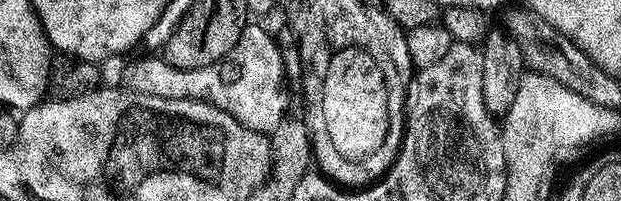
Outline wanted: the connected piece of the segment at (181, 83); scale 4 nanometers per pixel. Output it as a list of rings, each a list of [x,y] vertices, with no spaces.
[[[248,24],[234,49],[218,62],[204,68],[176,68],[162,56],[142,58],[127,68],[125,85],[136,94],[207,102],[228,112],[228,116],[249,130],[269,135],[284,121],[286,98],[282,95],[282,80],[281,45],[274,43],[273,36],[264,27]]]

